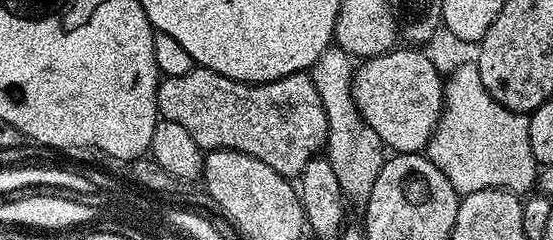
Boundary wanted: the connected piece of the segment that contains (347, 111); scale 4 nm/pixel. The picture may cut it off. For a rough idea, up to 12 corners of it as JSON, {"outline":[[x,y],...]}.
{"outline":[[331,44],[308,73],[343,197],[364,206],[386,159],[355,108],[354,62]]}

